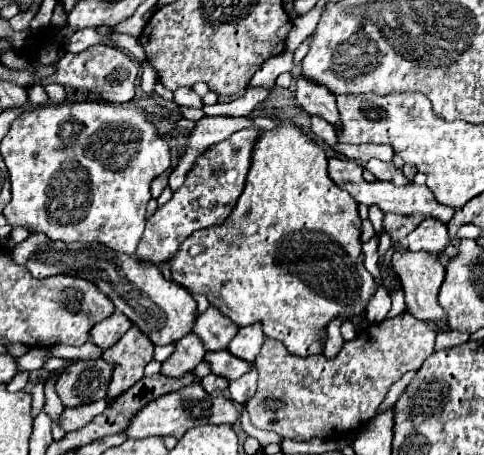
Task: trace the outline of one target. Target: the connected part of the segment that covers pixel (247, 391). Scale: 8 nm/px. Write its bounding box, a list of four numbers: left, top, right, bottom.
[229,368,257,404]

